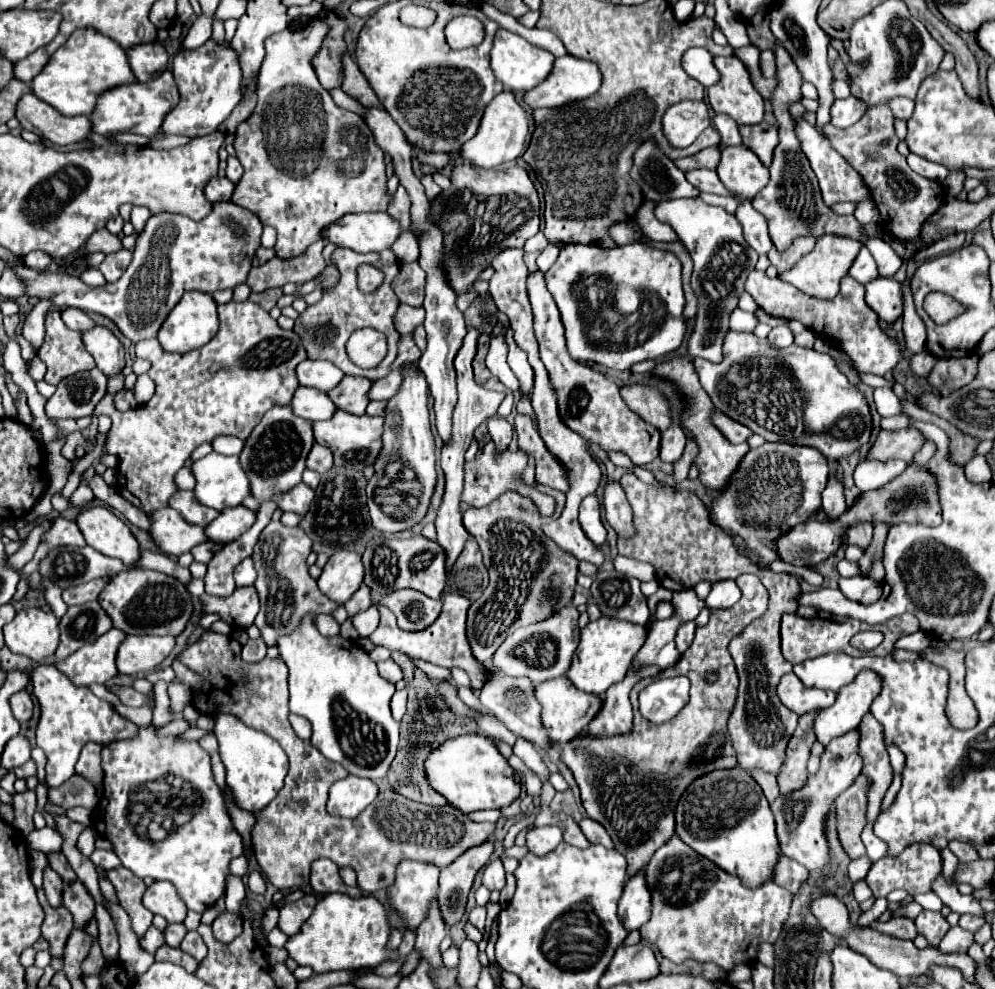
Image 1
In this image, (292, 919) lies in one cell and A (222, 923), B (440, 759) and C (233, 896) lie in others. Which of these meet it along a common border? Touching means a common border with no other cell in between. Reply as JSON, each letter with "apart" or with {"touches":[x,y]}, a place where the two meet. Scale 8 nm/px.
{"A":"apart","B":"apart","C":"apart"}

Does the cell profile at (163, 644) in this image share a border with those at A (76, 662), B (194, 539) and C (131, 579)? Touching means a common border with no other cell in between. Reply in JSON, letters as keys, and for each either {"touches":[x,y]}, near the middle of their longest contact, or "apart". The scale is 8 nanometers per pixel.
{"A":{"touches":[116,653]},"B":"apart","C":{"touches":[151,634]}}

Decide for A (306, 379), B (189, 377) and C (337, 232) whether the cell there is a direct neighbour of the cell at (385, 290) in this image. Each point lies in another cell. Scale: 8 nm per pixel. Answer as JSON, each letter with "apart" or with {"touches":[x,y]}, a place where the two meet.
{"A":{"touches":[330,362]},"B":{"touches":[301,342]},"C":{"touches":[361,252]}}

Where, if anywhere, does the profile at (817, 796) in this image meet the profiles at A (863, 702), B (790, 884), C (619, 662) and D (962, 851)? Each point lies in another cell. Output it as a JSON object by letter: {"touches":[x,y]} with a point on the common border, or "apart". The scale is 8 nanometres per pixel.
{"A":{"touches":[840,735]},"B":{"touches":[797,862]},"C":"apart","D":"apart"}

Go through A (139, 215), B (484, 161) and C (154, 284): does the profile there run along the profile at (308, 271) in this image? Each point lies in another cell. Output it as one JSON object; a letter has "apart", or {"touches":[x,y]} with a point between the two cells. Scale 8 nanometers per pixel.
{"A":"apart","B":"apart","C":{"touches":[248,273]}}

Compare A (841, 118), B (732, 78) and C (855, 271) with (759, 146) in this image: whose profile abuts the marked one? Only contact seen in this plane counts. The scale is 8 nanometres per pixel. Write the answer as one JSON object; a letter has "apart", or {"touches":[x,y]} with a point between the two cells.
{"A":"apart","B":{"touches":[750,124]},"C":"apart"}

